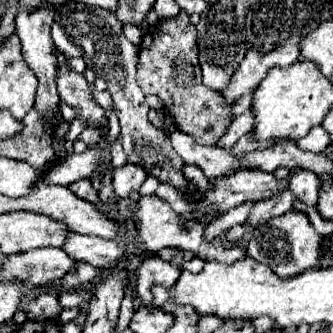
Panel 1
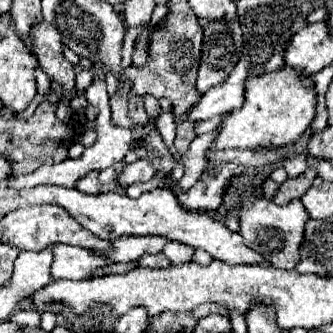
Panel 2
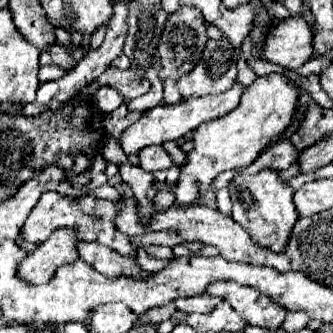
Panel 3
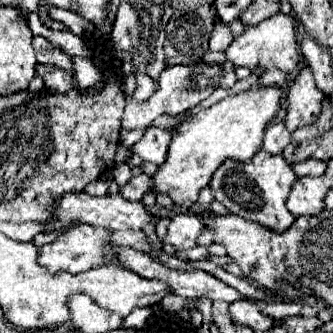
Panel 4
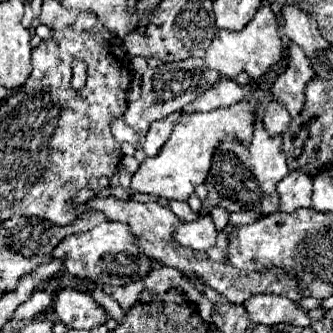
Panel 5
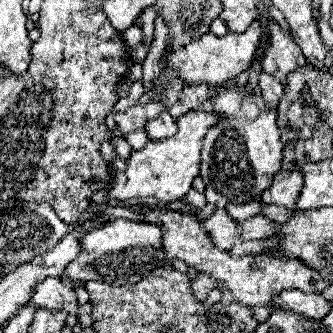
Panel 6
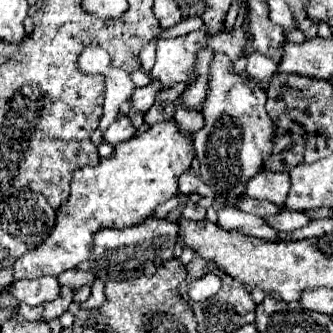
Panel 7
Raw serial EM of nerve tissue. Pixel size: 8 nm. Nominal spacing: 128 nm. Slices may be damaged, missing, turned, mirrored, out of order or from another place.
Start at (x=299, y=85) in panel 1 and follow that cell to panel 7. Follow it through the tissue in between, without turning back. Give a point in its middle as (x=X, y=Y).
(x=120, y=192)

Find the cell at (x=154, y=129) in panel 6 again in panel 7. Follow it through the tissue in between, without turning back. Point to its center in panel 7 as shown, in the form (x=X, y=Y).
(x=158, y=113)

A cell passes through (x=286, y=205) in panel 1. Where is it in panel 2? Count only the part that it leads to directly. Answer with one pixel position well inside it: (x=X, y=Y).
(x=293, y=189)

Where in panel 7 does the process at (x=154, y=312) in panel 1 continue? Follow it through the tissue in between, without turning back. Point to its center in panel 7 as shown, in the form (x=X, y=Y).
(x=39, y=292)

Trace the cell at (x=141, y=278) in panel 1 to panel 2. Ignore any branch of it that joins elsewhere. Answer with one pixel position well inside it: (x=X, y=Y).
(x=154, y=262)

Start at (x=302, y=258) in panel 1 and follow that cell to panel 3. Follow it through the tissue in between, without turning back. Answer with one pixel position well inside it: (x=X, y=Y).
(x=263, y=204)

